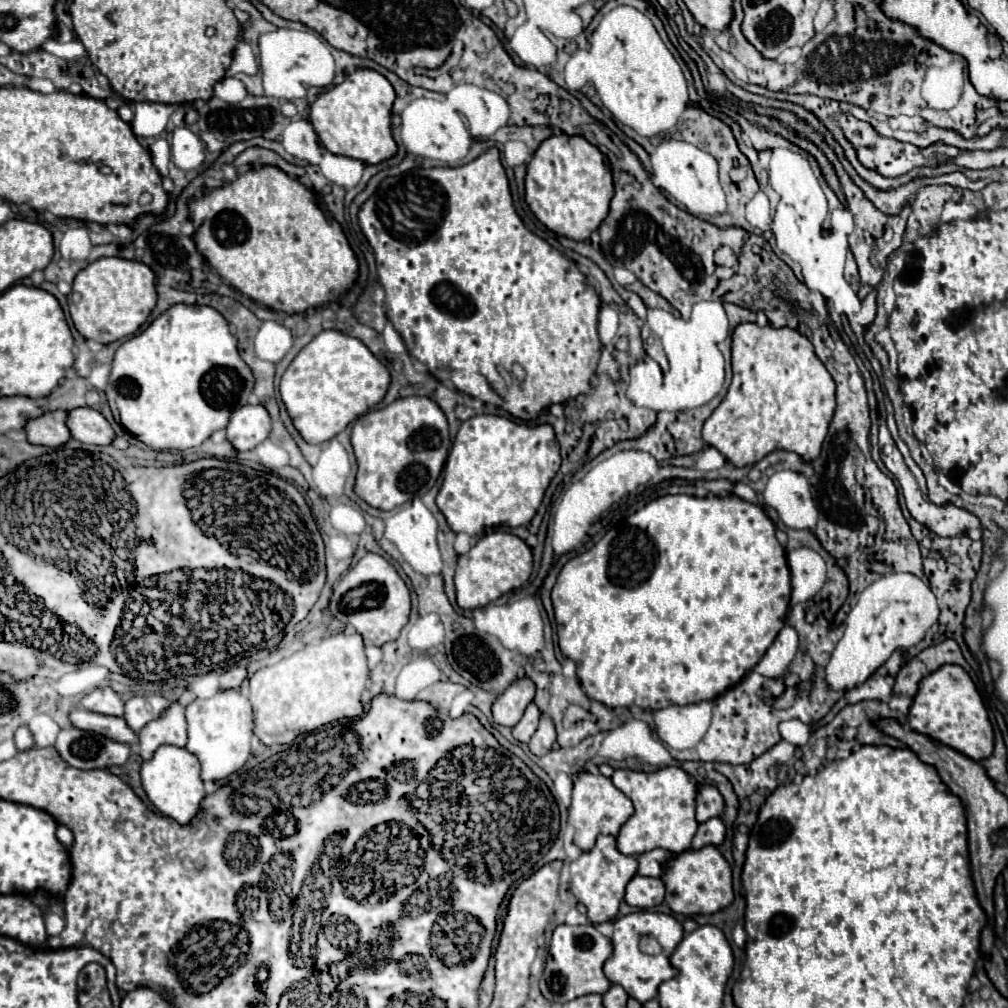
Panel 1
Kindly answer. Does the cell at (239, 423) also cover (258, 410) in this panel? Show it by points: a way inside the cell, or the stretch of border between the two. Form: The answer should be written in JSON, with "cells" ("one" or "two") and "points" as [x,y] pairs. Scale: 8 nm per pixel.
{"cells":"one","points":[[243,429]]}

